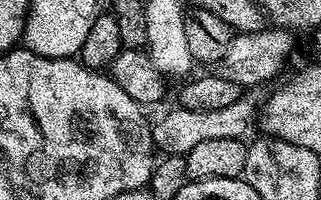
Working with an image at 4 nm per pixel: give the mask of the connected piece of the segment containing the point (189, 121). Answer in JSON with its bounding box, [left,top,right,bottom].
[151,89,263,155]

